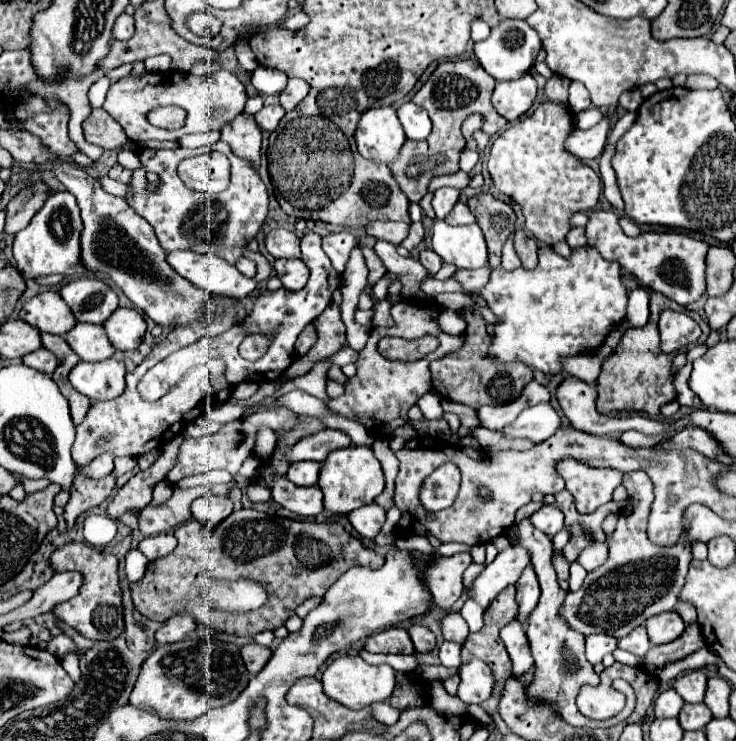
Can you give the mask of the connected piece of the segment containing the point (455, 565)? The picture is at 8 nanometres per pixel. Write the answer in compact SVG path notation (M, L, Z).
M461 552L453 556L433 554L433 560L423 572L423 580L431 592L435 608L443 612L451 610L453 602L463 594L461 576L469 564L471 564L469 552Z

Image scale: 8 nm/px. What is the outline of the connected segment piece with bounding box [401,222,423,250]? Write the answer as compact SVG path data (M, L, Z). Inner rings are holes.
M413 222L411 224L411 234L401 242L401 246L407 248L407 250L413 250L421 240L423 240L423 226L421 226L421 222Z

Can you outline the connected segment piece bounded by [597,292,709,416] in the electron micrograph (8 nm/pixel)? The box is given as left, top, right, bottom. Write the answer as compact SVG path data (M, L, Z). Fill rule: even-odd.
M651 292L651 318L649 318L647 326L629 328L623 334L623 338L619 340L617 348L607 356L607 360L603 360L601 374L597 378L597 392L599 392L597 410L601 414L623 412L625 410L625 412L645 412L649 416L657 416L663 404L675 400L675 386L673 386L673 372L671 372L675 354L663 354L661 352L661 348L659 348L659 328L657 328L659 314L667 308L677 310L677 312L685 312L687 316L697 320L697 324L703 328L703 334L694 345L704 344L707 340L709 326L697 312L679 306L677 302L669 300L667 296L663 296L659 292Z

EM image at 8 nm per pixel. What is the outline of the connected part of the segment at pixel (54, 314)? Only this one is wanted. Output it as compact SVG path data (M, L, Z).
M53 290L27 300L21 308L21 320L35 326L39 332L49 332L61 338L65 338L69 330L77 324L71 310L67 310L63 298L59 298L59 294Z

